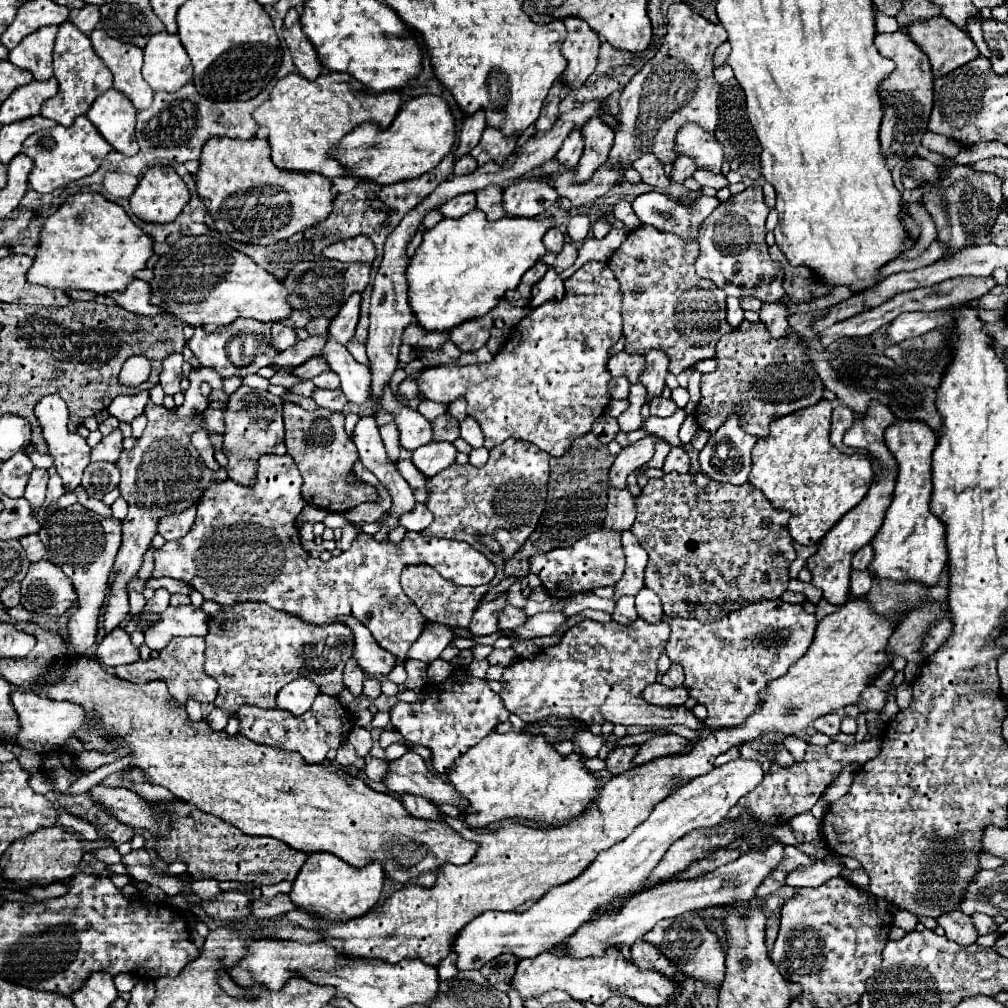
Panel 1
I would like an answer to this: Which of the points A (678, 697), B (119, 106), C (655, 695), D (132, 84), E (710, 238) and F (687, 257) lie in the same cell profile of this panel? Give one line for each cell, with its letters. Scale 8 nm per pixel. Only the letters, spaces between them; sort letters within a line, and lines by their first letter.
A C
B
D
E
F

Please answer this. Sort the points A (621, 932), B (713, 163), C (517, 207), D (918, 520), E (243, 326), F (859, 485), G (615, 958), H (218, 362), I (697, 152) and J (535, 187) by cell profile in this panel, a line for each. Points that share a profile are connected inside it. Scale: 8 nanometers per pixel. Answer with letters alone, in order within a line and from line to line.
A
B I
C J
D
E H
F
G

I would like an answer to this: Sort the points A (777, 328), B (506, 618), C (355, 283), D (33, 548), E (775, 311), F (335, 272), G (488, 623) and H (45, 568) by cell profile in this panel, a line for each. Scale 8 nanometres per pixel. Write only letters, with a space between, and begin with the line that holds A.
A E
B
C F
D
G
H

